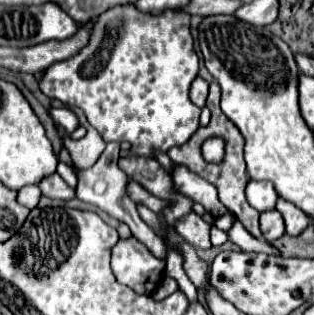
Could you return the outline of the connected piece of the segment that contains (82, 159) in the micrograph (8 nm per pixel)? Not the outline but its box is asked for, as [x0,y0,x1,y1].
[59,109,105,169]

